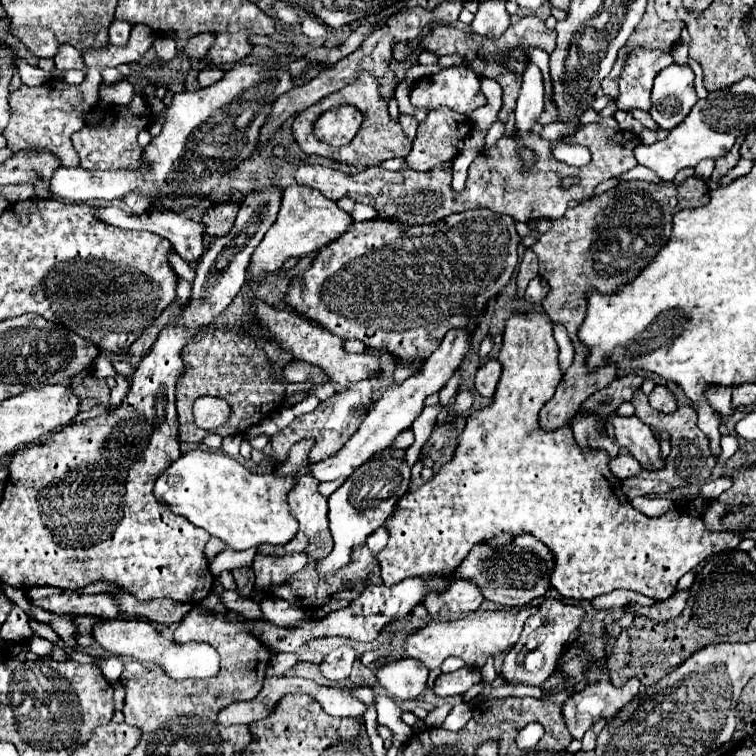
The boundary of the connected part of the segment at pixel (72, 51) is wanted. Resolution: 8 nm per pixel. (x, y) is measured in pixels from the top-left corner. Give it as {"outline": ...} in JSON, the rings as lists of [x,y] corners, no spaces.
{"outline":[[[61,43],[61,47],[57,49],[57,55],[53,59],[55,59],[55,67],[59,71],[67,71],[67,69],[81,69],[83,71],[85,69],[81,53],[75,47],[69,47],[69,43]]]}

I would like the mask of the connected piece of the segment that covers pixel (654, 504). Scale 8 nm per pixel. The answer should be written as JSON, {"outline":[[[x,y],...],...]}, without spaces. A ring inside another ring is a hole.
{"outline":[[[644,496],[636,497],[630,503],[635,509],[649,517],[658,517],[675,507],[671,500],[663,498],[651,499]]]}

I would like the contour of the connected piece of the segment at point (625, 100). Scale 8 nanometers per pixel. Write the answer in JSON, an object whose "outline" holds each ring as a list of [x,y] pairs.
{"outline":[[[633,51],[619,79],[619,97],[615,99],[617,109],[649,111],[653,79],[657,77],[657,71],[669,67],[671,63],[673,57],[663,51]]]}

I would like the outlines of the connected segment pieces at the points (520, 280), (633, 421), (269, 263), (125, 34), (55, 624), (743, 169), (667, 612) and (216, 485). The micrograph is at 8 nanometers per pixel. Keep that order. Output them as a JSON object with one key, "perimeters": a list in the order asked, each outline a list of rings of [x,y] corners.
{"perimeters":[[[[525,251],[521,263],[519,263],[519,273],[517,273],[517,299],[525,295],[527,283],[537,277],[537,255],[533,251]]],[[[613,413],[609,417],[613,431],[615,431],[615,439],[621,447],[629,449],[629,453],[641,461],[643,469],[659,469],[663,467],[663,461],[659,459],[659,443],[653,437],[653,431],[649,425],[641,423],[641,419],[637,419],[635,415],[631,417],[621,417],[617,413]]],[[[291,183],[283,191],[277,223],[273,223],[273,227],[265,233],[265,239],[257,245],[257,251],[251,257],[249,283],[257,285],[257,281],[265,277],[265,271],[279,269],[289,257],[305,257],[329,245],[331,241],[339,239],[353,223],[355,221],[347,211],[343,211],[335,201],[325,199],[325,195],[321,195],[317,189]]],[[[113,21],[109,27],[109,45],[123,47],[125,43],[129,43],[129,31],[131,31],[131,23]]],[[[29,603],[29,605],[31,605],[31,613],[33,613],[33,617],[37,617],[37,621],[49,623],[53,627],[53,631],[69,647],[75,647],[75,633],[77,633],[77,629],[75,629],[75,625],[73,625],[69,615],[49,615],[47,611],[41,611],[41,607],[33,607],[33,603]]],[[[739,159],[739,163],[735,165],[735,169],[733,169],[731,173],[727,173],[727,177],[723,177],[721,185],[729,183],[729,181],[733,181],[733,179],[737,179],[737,177],[745,175],[745,173],[749,173],[749,169],[751,169],[751,167],[753,167],[753,163],[751,163],[751,161],[747,161],[747,159]]],[[[677,593],[677,595],[669,597],[667,601],[661,601],[655,607],[641,607],[637,603],[631,603],[631,605],[625,607],[625,611],[633,613],[633,615],[645,615],[653,621],[667,621],[667,619],[673,619],[673,617],[681,615],[681,611],[685,609],[687,597],[689,597],[689,593]]],[[[193,449],[183,453],[179,459],[175,459],[159,475],[159,479],[155,481],[153,493],[155,493],[155,499],[159,499],[159,503],[165,503],[175,515],[183,515],[185,519],[193,521],[197,527],[203,527],[207,533],[219,537],[227,547],[241,551],[263,543],[283,545],[295,537],[299,525],[297,525],[297,519],[289,515],[289,505],[285,499],[291,487],[293,487],[293,479],[281,479],[271,473],[253,475],[241,463],[237,463],[227,455],[221,455],[217,451]]]]}

